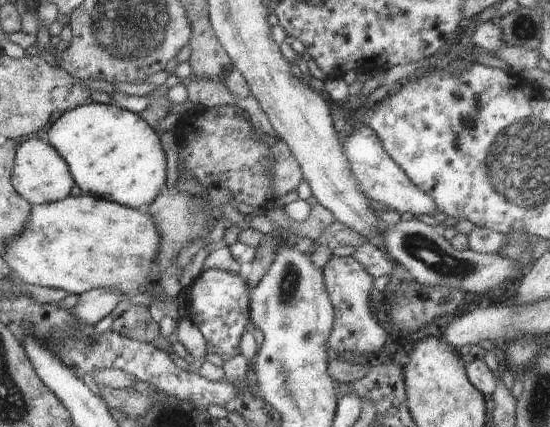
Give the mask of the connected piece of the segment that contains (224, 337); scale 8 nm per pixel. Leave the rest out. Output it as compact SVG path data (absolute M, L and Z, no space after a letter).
M209 270L201 273L188 293L188 318L197 325L207 340L208 353L220 355L225 362L241 353L239 341L250 318L250 287L243 272L236 274L223 270Z

